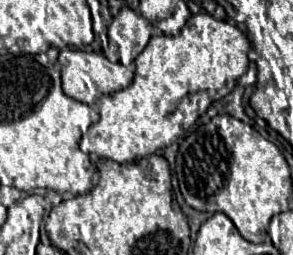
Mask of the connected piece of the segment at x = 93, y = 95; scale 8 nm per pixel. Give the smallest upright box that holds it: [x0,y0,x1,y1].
[58,40,136,106]

